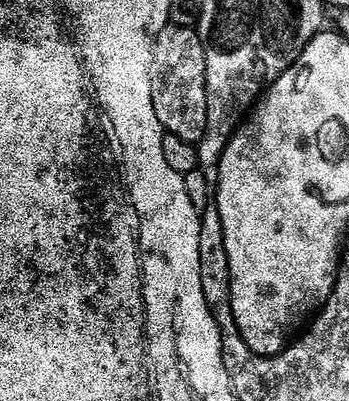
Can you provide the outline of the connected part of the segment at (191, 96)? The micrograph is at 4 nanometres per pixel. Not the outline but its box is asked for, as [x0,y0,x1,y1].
[153,24,207,144]

